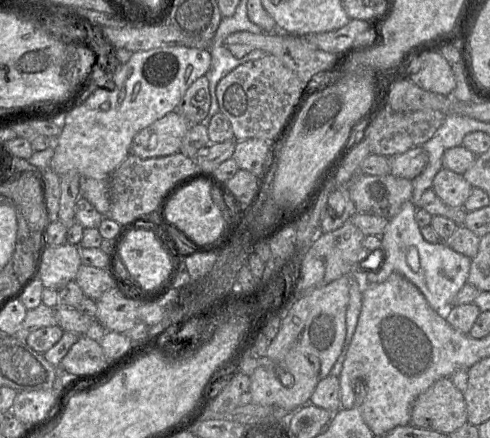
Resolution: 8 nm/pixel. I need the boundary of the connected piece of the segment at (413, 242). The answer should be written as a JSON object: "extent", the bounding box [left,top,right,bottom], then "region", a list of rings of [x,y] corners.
{"extent":[362,200,471,313],"region":[[[411,200],[407,201],[399,213],[389,220],[381,236],[384,262],[377,272],[364,275],[362,282],[364,285],[383,283],[392,273],[400,273],[420,290],[433,310],[445,313],[453,305],[459,290],[468,282],[471,259],[443,242],[427,242],[415,221],[416,209]]]}

